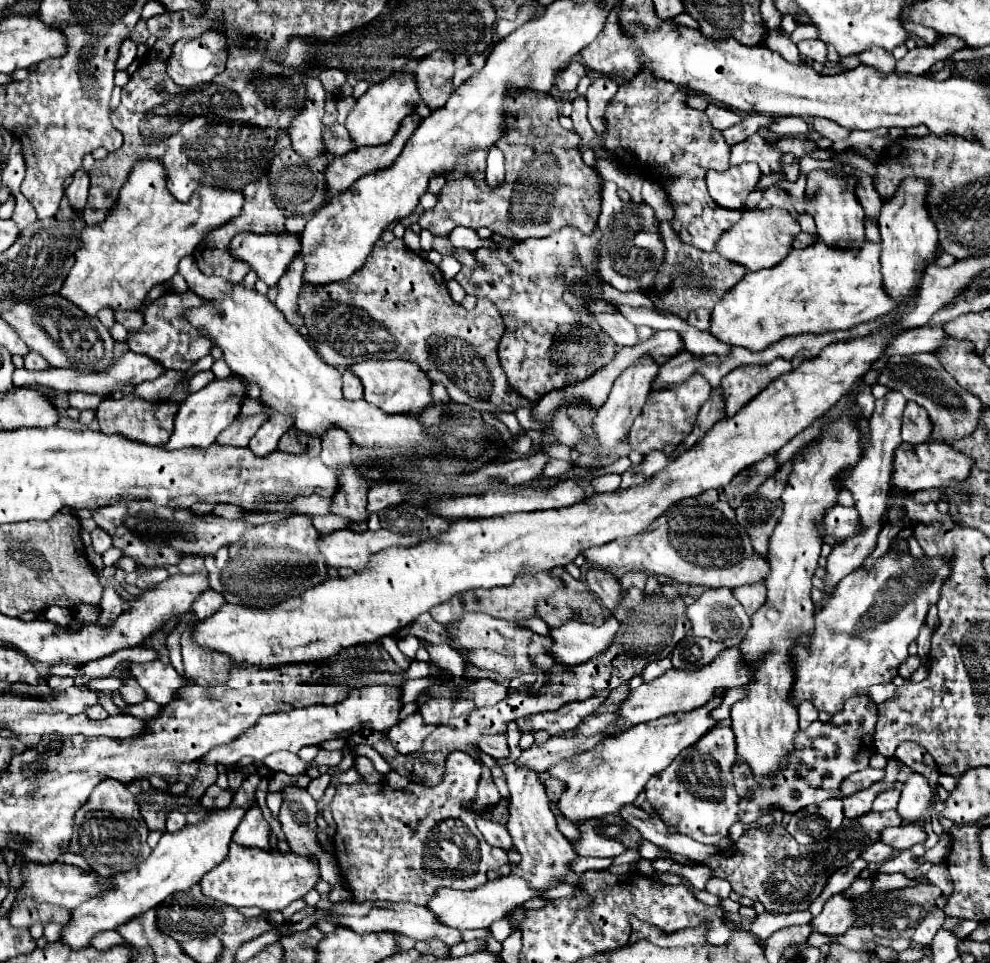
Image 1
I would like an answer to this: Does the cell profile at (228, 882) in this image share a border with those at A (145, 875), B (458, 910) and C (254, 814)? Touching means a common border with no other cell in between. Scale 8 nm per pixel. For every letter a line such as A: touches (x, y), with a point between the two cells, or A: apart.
A: touches (217, 865)
B: apart
C: touches (250, 846)

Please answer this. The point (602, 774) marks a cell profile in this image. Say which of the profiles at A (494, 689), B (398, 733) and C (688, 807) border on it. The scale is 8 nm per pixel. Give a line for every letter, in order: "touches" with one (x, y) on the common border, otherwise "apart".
A: apart
B: apart
C: touches (677, 756)

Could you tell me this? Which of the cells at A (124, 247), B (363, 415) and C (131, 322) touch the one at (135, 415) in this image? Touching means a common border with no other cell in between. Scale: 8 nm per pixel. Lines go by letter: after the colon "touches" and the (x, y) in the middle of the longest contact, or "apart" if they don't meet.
A: apart
B: apart
C: apart

